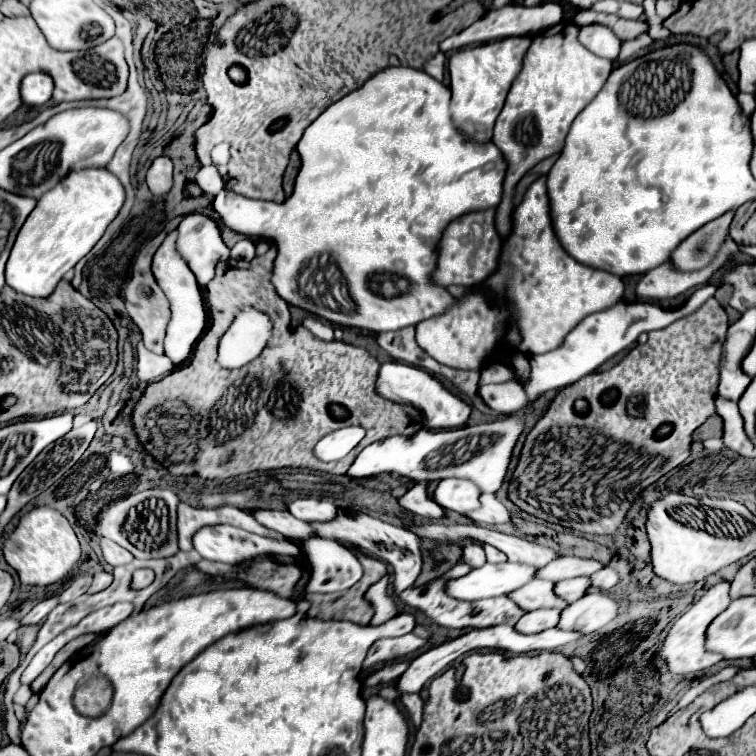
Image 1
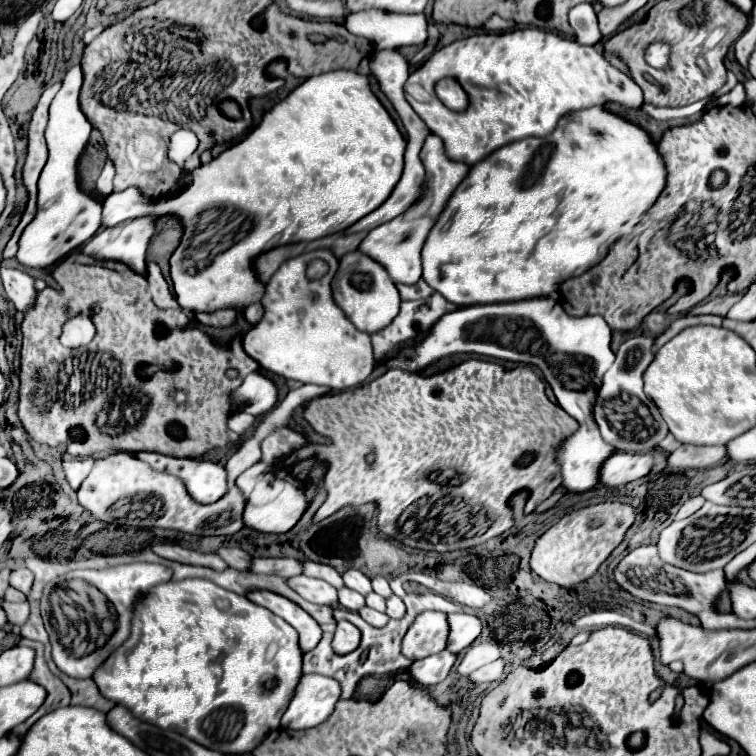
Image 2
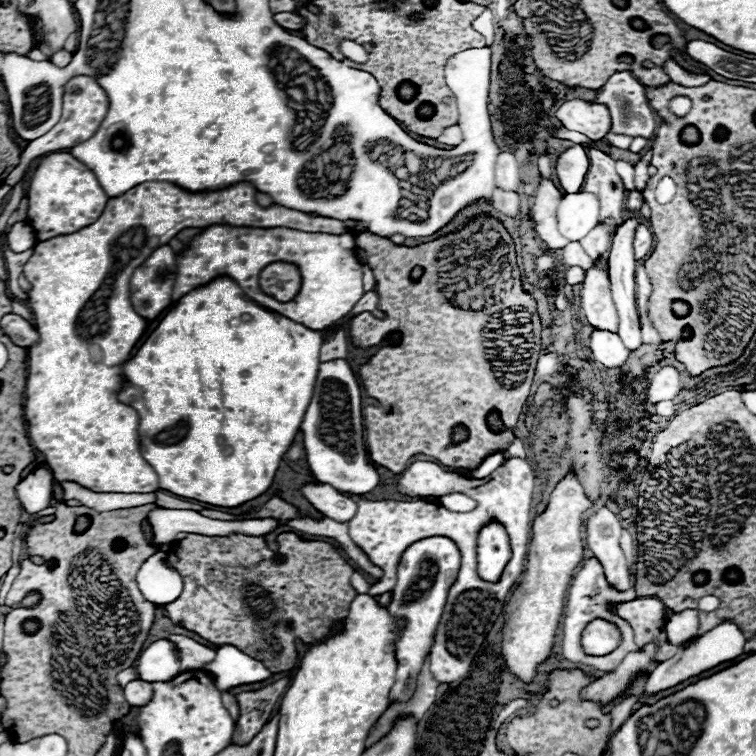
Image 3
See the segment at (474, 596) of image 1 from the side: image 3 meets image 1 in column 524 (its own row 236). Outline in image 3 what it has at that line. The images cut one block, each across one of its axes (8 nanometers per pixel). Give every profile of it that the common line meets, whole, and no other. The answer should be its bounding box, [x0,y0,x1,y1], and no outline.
[556,192,600,240]

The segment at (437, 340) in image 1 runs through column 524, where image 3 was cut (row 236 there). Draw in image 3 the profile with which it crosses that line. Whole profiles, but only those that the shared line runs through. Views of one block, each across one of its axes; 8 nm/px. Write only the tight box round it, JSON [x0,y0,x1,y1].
[172,224,364,330]

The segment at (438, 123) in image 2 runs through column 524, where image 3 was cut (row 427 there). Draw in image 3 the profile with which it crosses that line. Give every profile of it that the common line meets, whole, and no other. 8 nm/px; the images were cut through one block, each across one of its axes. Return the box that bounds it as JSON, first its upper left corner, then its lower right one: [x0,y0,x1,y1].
[22,182,346,492]

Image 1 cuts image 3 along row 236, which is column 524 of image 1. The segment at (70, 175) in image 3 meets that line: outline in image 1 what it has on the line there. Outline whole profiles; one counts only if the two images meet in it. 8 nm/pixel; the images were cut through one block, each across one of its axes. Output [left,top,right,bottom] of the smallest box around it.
[448,38,532,144]

